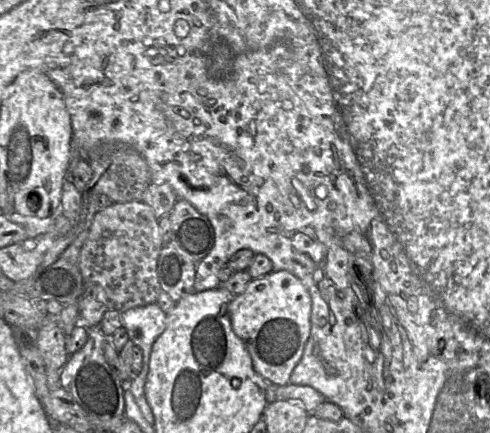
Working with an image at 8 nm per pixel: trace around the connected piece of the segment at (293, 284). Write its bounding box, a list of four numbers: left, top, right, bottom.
[229,270,312,385]

